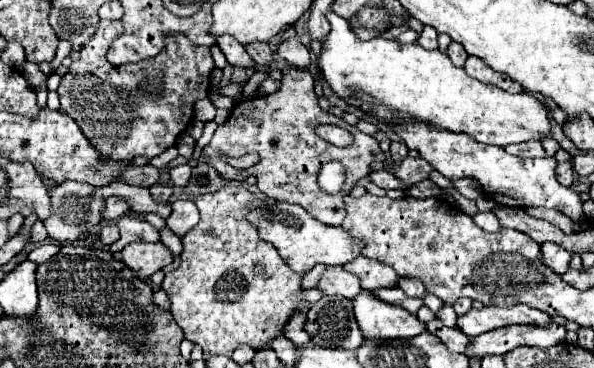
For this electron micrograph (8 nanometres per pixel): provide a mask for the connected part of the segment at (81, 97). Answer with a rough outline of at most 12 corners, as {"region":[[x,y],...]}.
{"region":[[101,20],[57,88],[105,160],[155,158],[209,94],[211,50],[111,66]]}

